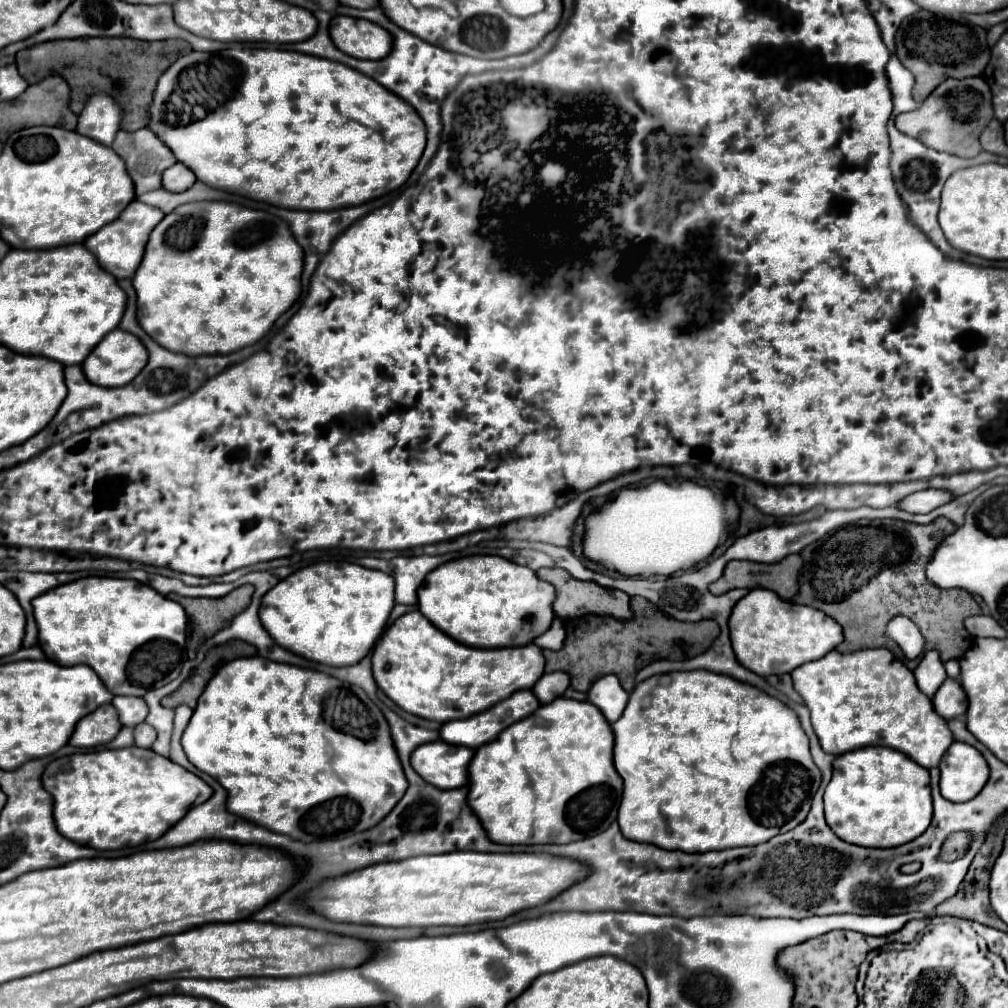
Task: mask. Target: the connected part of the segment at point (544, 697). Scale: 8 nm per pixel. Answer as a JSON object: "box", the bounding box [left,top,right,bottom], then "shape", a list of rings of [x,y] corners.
{"box":[533,672,569,704],"shape":[[[551,672],[551,674],[543,674],[543,678],[539,678],[539,682],[533,686],[533,692],[541,704],[547,704],[547,702],[553,702],[555,698],[563,696],[563,692],[567,688],[569,688],[569,674]]]}

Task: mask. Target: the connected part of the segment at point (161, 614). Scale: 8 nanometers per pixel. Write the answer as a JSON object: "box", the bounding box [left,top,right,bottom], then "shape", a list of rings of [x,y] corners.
{"box":[33,576,187,692],"shape":[[[89,576],[37,596],[33,600],[33,608],[39,628],[39,644],[45,650],[47,659],[61,666],[91,666],[111,692],[151,690],[179,676],[179,666],[185,658],[187,614],[177,602],[161,596],[147,584],[125,578]]]}

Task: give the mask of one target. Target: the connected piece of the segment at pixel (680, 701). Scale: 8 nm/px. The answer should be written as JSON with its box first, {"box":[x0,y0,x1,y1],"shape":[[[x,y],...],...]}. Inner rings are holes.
{"box":[613,670,821,852],"shape":[[[691,670],[691,672],[669,672],[661,676],[651,676],[639,682],[629,694],[627,708],[623,716],[613,724],[615,732],[615,766],[617,772],[625,778],[623,800],[619,806],[619,826],[625,838],[637,842],[655,842],[655,846],[663,846],[667,850],[683,850],[683,852],[709,852],[709,850],[727,850],[737,846],[755,846],[763,844],[777,834],[785,834],[799,826],[803,818],[807,818],[813,796],[821,786],[821,770],[815,766],[809,752],[809,738],[801,728],[797,714],[779,702],[777,698],[765,694],[759,688],[741,684],[725,674],[715,674],[709,670]]]}

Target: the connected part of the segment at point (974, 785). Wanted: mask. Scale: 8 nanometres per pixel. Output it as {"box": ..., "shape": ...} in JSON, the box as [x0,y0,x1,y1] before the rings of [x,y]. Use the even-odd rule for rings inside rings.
{"box":[941,742,989,802],"shape":[[[953,742],[941,764],[941,794],[951,802],[975,798],[989,780],[989,764],[983,754],[965,742]]]}

